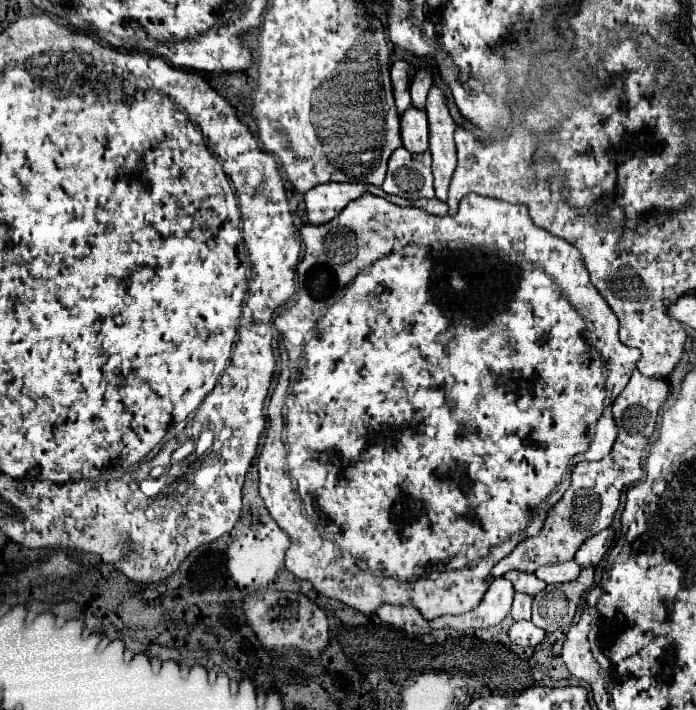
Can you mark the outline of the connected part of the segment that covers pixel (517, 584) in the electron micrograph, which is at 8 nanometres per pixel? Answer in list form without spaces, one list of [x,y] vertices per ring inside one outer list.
[[[517,570],[505,572],[505,578],[513,584],[513,588],[517,592],[523,592],[523,594],[529,594],[529,596],[535,596],[537,592],[541,592],[547,586],[535,574],[525,574],[525,572],[517,572]]]

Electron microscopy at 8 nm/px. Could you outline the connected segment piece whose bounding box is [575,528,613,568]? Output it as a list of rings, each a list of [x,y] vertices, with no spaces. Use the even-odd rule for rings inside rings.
[[[605,528],[603,532],[595,534],[593,538],[589,538],[575,554],[575,560],[581,568],[585,566],[593,566],[597,568],[597,564],[603,560],[603,556],[607,554],[609,546],[613,542],[613,530],[611,528]]]

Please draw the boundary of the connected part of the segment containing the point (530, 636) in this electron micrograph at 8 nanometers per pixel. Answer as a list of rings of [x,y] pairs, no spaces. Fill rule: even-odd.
[[[515,622],[509,628],[509,640],[517,646],[537,646],[545,638],[545,632],[533,622]]]

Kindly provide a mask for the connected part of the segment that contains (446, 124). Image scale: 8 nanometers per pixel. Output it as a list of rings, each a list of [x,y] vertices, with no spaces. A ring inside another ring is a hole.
[[[433,86],[427,96],[427,120],[429,120],[429,150],[433,156],[433,176],[435,176],[435,196],[445,202],[447,200],[447,188],[457,164],[455,154],[455,122],[449,114],[449,108],[445,104],[445,94]]]

